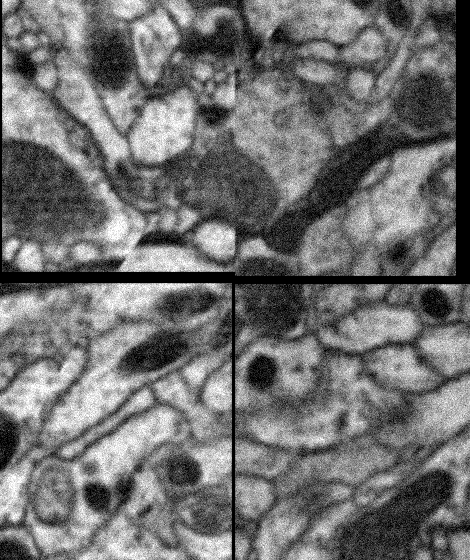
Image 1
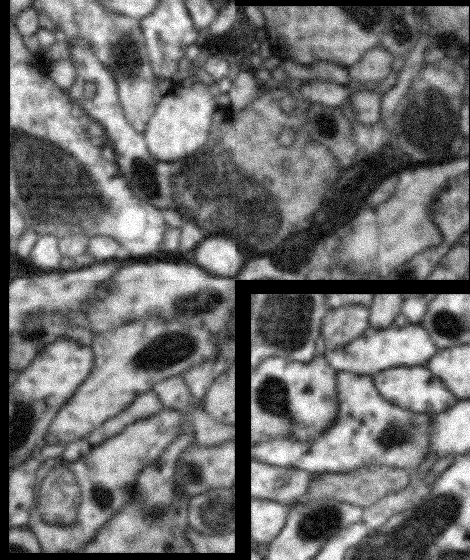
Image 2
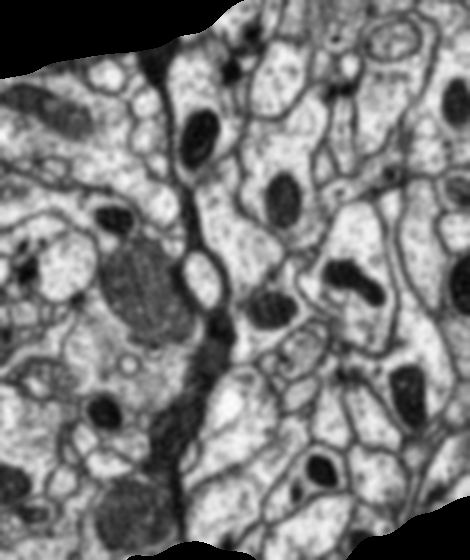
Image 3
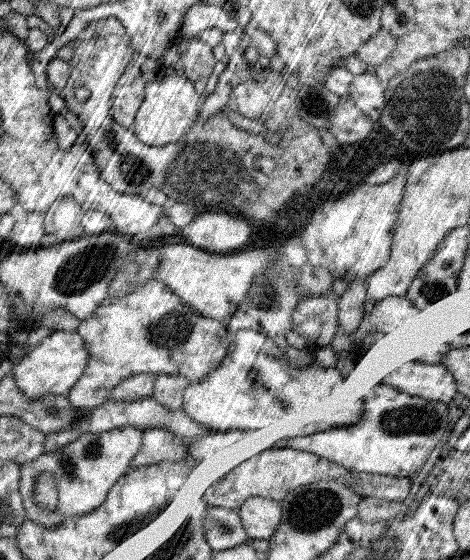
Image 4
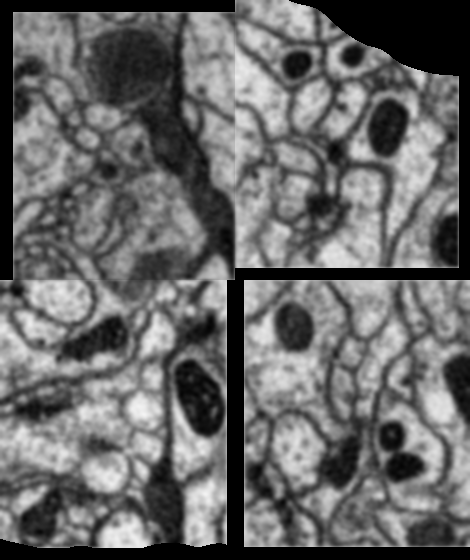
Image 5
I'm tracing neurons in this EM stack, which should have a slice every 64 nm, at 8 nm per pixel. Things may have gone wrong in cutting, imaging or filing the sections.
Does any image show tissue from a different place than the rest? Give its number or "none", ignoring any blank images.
none

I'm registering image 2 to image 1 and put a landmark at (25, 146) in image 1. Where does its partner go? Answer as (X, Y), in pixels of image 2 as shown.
(40, 142)

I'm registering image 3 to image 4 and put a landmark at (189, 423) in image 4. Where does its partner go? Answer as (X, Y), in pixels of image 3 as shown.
(369, 199)

